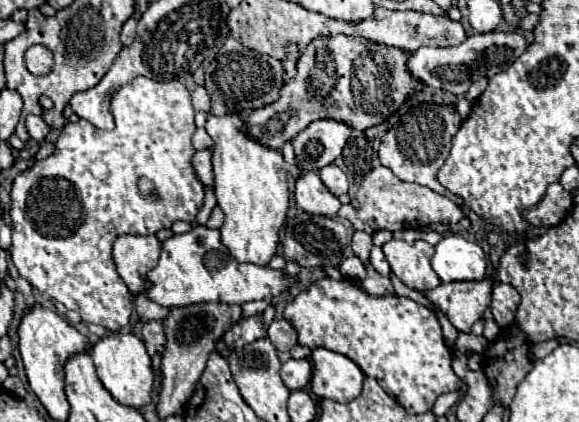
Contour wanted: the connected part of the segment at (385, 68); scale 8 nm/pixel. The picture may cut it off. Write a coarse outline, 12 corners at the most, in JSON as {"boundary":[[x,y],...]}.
{"boundary":[[317,38],[245,132],[281,150],[317,118],[381,124],[419,88],[407,52]]}

